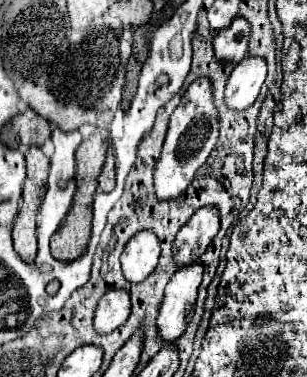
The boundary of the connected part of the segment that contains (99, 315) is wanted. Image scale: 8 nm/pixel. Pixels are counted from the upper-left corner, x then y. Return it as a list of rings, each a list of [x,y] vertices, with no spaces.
[[[125,289],[107,291],[97,305],[95,311],[95,329],[99,333],[111,333],[121,327],[131,313],[131,299]]]

